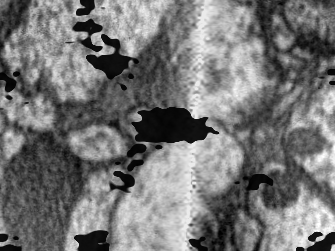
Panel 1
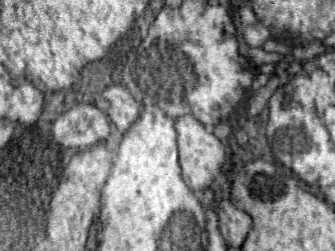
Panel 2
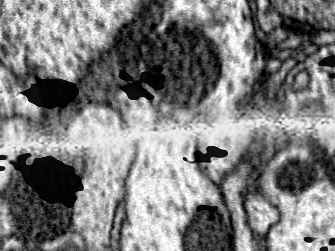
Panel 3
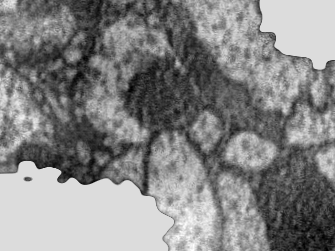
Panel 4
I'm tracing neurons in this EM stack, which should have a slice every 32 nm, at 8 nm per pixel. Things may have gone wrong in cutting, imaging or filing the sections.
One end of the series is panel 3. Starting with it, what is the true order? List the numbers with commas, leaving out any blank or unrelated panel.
3, 2, 1, 4

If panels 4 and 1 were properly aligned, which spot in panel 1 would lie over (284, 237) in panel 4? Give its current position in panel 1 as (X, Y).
(55, 225)

